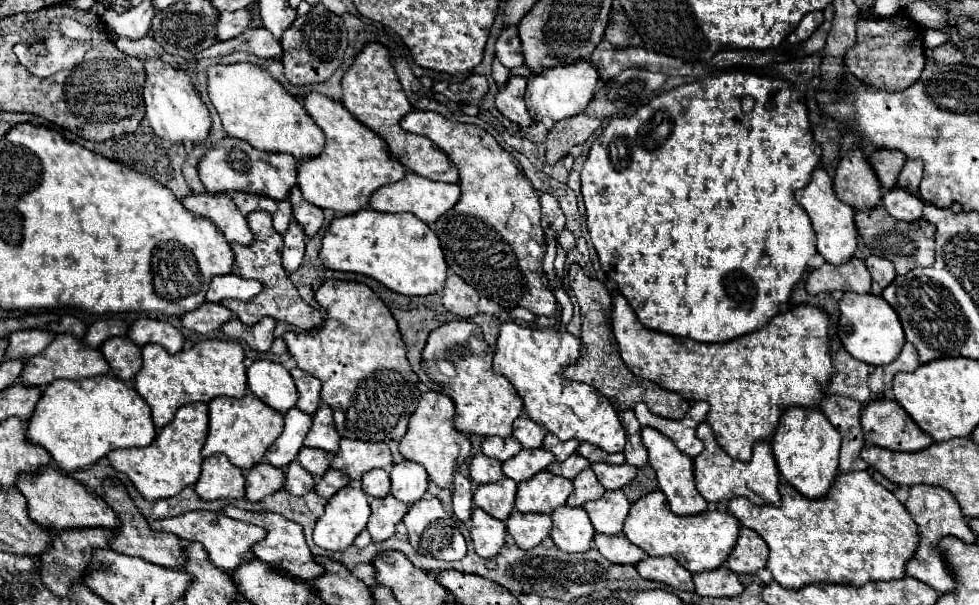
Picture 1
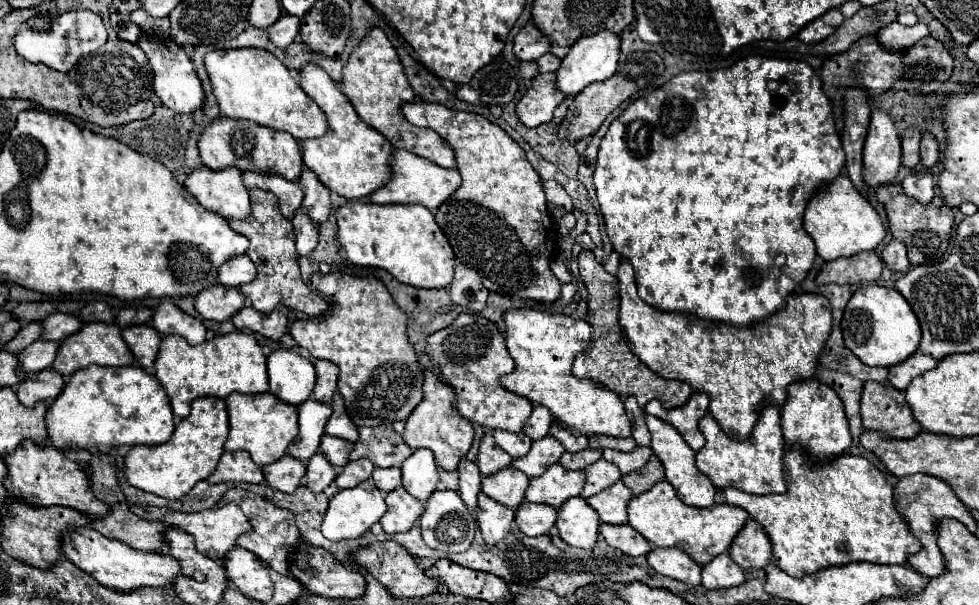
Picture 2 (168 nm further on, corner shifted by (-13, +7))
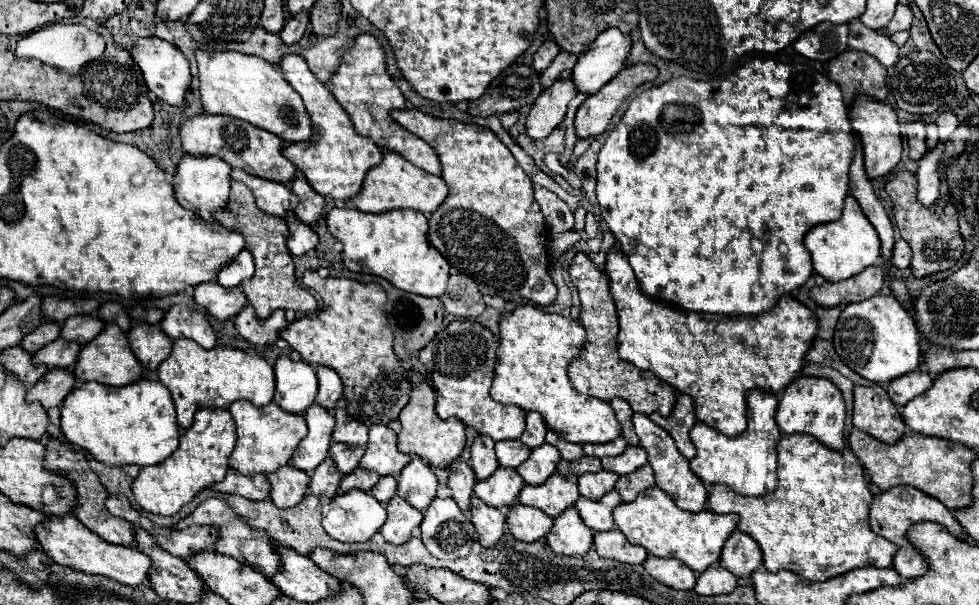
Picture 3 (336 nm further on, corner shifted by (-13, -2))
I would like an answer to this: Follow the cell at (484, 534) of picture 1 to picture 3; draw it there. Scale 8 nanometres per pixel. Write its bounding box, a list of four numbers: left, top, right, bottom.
[470,496,506,548]

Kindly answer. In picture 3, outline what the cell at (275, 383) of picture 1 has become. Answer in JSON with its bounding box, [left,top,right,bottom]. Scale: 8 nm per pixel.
[274,356,318,414]

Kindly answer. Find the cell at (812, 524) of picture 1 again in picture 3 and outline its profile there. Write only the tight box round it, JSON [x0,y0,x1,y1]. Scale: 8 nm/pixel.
[708,434,896,582]

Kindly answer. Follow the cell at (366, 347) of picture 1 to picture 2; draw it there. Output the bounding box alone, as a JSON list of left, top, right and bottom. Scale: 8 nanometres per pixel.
[290,273,424,427]

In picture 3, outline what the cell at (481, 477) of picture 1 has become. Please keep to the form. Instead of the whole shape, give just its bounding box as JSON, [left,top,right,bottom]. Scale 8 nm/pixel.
[470,436,500,480]

